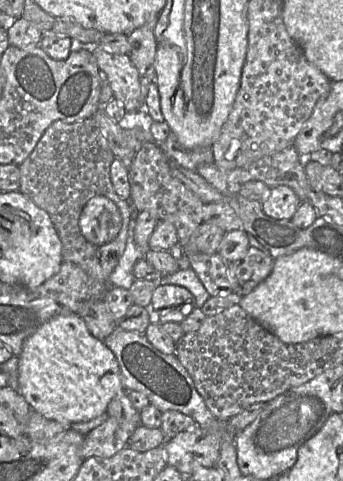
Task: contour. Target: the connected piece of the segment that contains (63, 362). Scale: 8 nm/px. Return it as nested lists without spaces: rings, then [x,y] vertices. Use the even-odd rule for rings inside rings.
[[[77,314],[58,315],[28,337],[18,356],[18,391],[36,412],[64,423],[86,422],[107,412],[114,396],[124,390],[114,353],[88,330]]]

